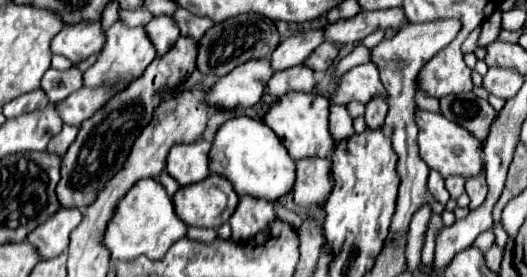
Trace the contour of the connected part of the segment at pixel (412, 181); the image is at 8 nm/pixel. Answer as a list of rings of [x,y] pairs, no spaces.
[[[443,20],[443,22],[425,22],[425,24],[403,24],[391,38],[383,38],[375,48],[369,50],[371,54],[371,62],[379,68],[381,74],[381,82],[387,90],[387,104],[389,104],[389,112],[385,118],[385,126],[391,132],[391,142],[393,148],[399,156],[399,176],[401,176],[401,186],[399,186],[399,198],[397,198],[397,210],[395,210],[395,218],[391,224],[391,232],[395,230],[407,230],[411,214],[423,204],[429,202],[431,210],[434,213],[441,213],[445,208],[431,198],[429,190],[427,190],[427,176],[429,176],[429,168],[427,164],[419,158],[419,148],[417,148],[417,128],[415,128],[415,78],[423,66],[423,62],[431,60],[439,50],[443,50],[443,46],[447,46],[455,34],[459,32],[459,22],[451,20]]]

